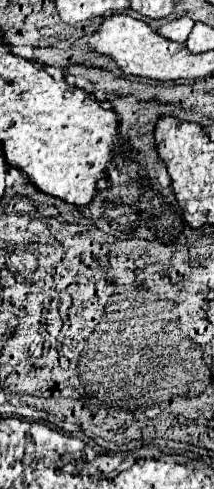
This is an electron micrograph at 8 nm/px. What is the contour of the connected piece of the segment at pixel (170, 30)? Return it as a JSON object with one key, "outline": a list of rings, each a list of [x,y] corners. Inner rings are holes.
{"outline":[[[180,17],[180,19],[176,19],[174,23],[162,25],[162,27],[158,29],[158,33],[160,33],[164,39],[172,39],[172,41],[176,41],[176,43],[184,43],[184,41],[188,39],[192,27],[194,27],[194,21],[192,21],[190,17]]]}

